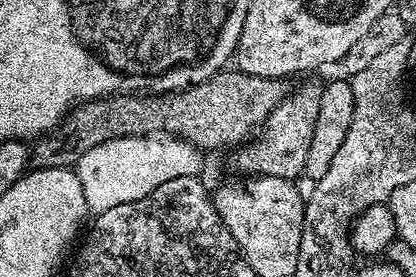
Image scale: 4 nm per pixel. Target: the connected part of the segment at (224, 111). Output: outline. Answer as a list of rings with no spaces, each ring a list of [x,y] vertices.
[[[224,70],[211,76],[205,82],[177,92],[104,96],[101,100],[88,100],[86,104],[72,107],[71,111],[63,117],[61,130],[38,137],[30,149],[29,156],[35,168],[69,168],[78,165],[79,159],[89,150],[93,150],[93,146],[99,146],[101,142],[109,142],[121,136],[150,136],[152,134],[180,137],[190,141],[196,148],[207,154],[217,151],[218,148],[234,150],[246,145],[263,127],[271,111],[288,96],[287,84],[288,81],[283,78],[274,80],[245,74],[238,70]]]

